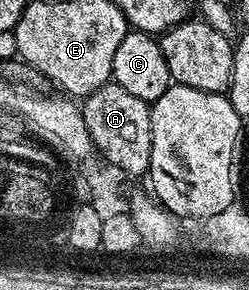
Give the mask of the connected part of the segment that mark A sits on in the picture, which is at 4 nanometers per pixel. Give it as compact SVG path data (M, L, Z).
M113 80L96 88L96 92L92 92L81 103L84 124L88 128L88 136L94 142L94 150L123 175L131 174L138 178L149 171L152 156L150 107L151 103L140 100L140 96L132 96L132 92L120 88L120 84Z

